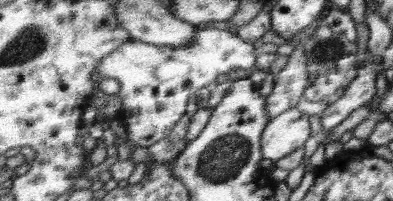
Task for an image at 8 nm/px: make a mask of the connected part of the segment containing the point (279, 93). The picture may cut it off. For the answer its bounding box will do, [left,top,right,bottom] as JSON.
[266,40,308,119]

